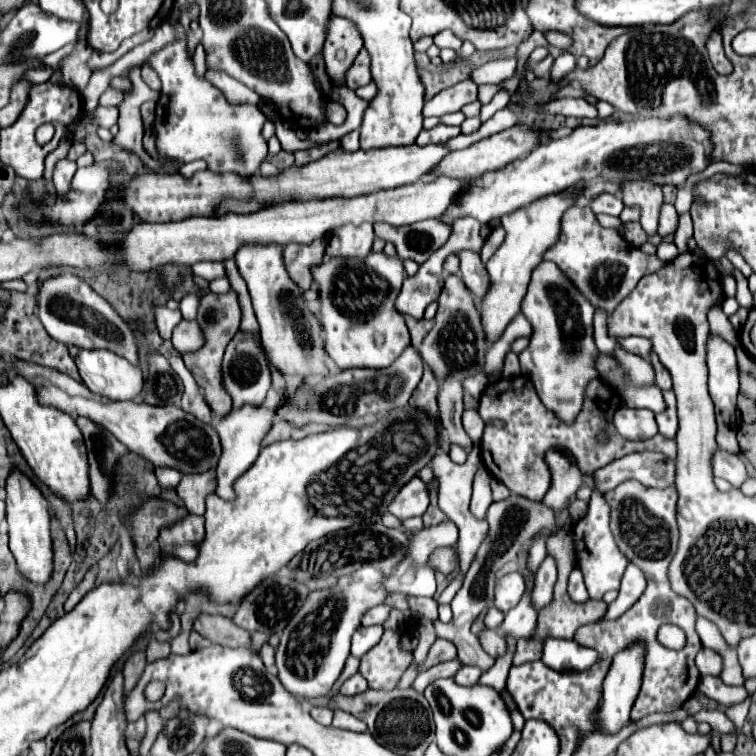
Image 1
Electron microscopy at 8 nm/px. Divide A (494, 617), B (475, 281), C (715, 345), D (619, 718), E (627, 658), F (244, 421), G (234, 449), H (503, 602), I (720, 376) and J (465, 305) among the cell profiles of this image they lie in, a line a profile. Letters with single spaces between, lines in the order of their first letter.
A
B
C I
D E
F G
H
J

